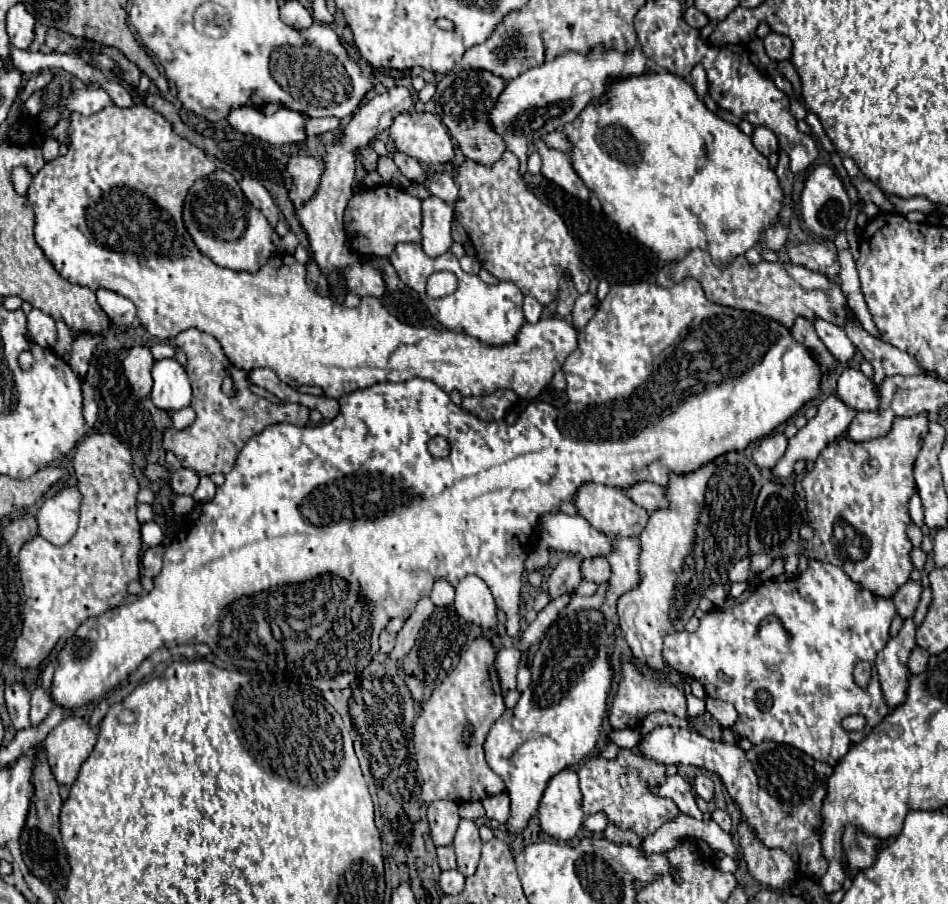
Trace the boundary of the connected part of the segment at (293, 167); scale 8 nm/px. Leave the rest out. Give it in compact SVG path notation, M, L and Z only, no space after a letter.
M295 154L295 156L291 156L287 170L293 176L293 188L291 188L289 196L291 196L293 204L297 208L301 208L317 190L317 184L319 184L321 172L323 172L323 162L313 156Z

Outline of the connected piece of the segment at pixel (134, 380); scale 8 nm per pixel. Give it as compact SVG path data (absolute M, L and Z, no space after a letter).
M135 346L129 350L127 358L123 360L125 376L133 388L133 392L139 398L147 398L153 388L153 378L151 378L151 368L153 368L153 356L149 348L145 346Z

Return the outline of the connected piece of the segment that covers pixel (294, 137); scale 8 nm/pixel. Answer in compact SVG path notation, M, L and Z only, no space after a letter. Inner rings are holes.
M235 108L229 114L229 124L241 134L261 138L269 144L299 144L305 140L305 116L287 108L279 108L273 116L265 116L255 108Z

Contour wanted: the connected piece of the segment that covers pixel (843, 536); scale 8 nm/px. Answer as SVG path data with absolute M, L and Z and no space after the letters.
M919 414L911 418L897 418L887 436L863 444L839 438L837 444L829 444L819 454L819 458L815 460L815 468L803 478L807 516L809 526L813 528L811 546L805 546L807 558L829 562L845 570L845 574L849 574L853 582L865 586L865 590L869 590L877 598L893 598L897 588L901 588L909 580L909 574L913 570L913 546L907 538L907 526L911 524L911 518L907 514L907 502L915 490L913 462L921 450L923 436L927 434L927 424L927 414Z

